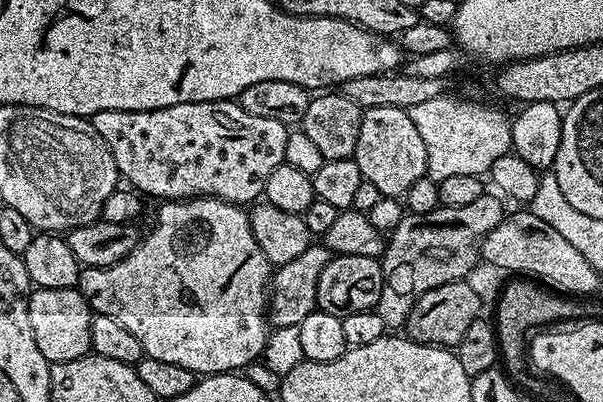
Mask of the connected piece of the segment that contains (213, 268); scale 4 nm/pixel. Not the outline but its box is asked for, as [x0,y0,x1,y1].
[78,197,273,375]

